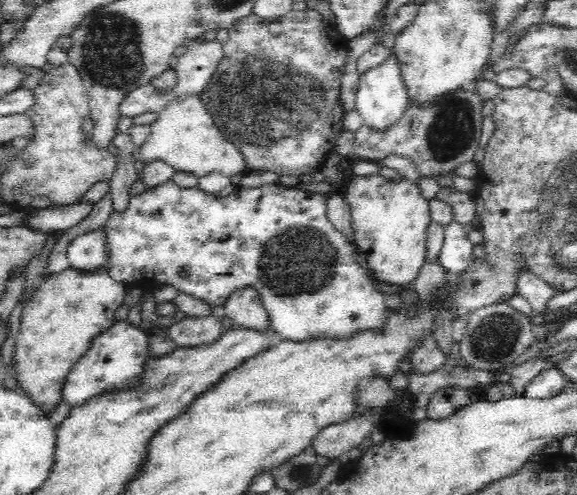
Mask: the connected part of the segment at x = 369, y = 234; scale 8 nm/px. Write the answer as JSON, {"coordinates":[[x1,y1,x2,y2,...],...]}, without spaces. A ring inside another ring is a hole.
{"coordinates":[[379,173,345,178,345,202,350,208,350,223,355,245,367,257,367,266,379,282,406,287,413,283,426,262,426,230,431,222,429,203,420,193,419,187,405,178,400,182,387,179]]}

